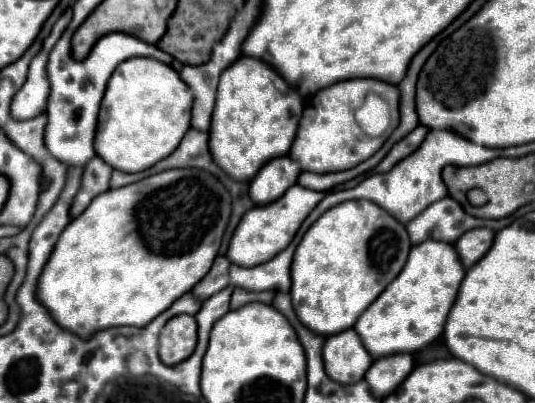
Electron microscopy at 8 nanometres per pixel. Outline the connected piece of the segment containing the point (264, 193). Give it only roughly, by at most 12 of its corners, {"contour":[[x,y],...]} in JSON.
{"contour":[[290,156],[272,158],[250,182],[258,206],[274,202],[298,182]]}

